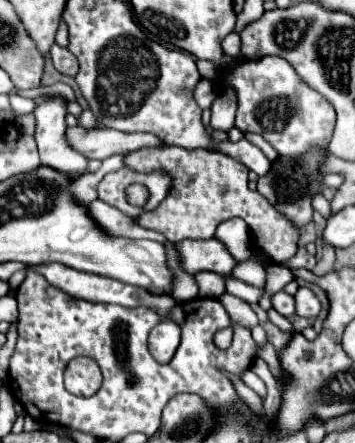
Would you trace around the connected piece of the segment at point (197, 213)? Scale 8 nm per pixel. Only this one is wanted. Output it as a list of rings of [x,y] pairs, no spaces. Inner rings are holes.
[[[162,145],[160,149],[138,149],[136,153],[130,153],[126,157],[126,165],[136,169],[136,171],[166,169],[172,175],[174,185],[172,185],[170,195],[160,203],[160,207],[156,207],[150,213],[144,213],[136,219],[138,225],[162,233],[170,243],[178,243],[182,239],[210,239],[210,237],[214,237],[218,223],[222,223],[230,217],[240,217],[248,223],[248,227],[254,233],[254,245],[252,247],[266,253],[274,263],[284,263],[296,253],[298,227],[292,225],[284,215],[280,215],[258,191],[248,189],[248,167],[242,165],[240,161],[236,161],[224,153],[216,153],[216,151],[180,149],[178,145]]]

